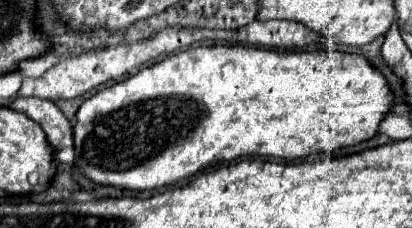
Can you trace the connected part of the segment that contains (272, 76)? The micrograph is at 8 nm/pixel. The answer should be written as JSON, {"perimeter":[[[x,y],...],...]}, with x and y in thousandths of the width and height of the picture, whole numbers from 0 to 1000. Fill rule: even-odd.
{"perimeter":[[[585,193],[478,202],[405,246],[211,430],[182,509],[182,675],[201,763],[235,807],[376,833],[464,781],[507,719],[585,684],[726,702],[891,623],[915,596],[915,561],[954,456],[959,421],[944,360],[876,237],[682,228]]]}

